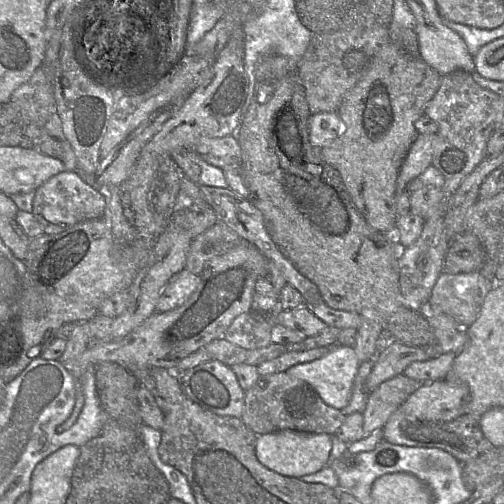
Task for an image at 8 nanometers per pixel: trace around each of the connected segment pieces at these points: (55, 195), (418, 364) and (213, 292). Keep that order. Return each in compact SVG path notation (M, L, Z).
M64 171L49 178L35 190L32 214L45 234L57 234L86 220L101 218L106 200L99 189L86 183L78 172Z
M443 353L440 356L425 360L412 362L404 371L404 374L421 384L442 381L452 368L457 353Z
M243 241L204 265L198 287L182 305L167 312L154 312L126 337L87 348L76 358L62 362L76 379L78 387L73 410L69 418L56 428L57 433L62 434L69 430L82 411L84 393L80 387L80 379L89 365L114 362L132 373L154 367L175 372L180 361L213 340L223 338L235 318L251 311L256 293L255 284L264 273L266 263L266 258L257 248Z

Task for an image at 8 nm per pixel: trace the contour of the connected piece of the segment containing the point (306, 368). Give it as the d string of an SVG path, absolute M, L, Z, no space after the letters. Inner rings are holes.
M337 344L325 356L311 362L296 364L285 372L311 385L328 406L341 410L350 401L354 379L360 364L353 347Z

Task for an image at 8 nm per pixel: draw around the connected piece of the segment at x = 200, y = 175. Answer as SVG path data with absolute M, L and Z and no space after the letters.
M193 149L174 152L170 156L174 157L177 166L197 185L228 188L223 169L207 163Z

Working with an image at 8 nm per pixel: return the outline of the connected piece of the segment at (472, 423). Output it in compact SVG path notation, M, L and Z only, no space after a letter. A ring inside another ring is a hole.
M399 407L382 427L382 434L383 440L396 445L442 449L461 463L467 463L494 447L480 428L480 418L469 414L451 421L437 421L407 415Z

